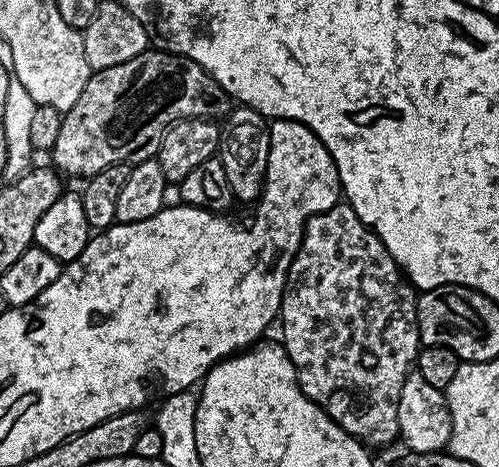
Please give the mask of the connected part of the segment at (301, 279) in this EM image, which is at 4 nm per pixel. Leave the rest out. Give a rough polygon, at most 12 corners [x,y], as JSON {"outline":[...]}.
{"outline":[[344,201],[311,215],[278,328],[302,393],[400,438],[417,292]]}

